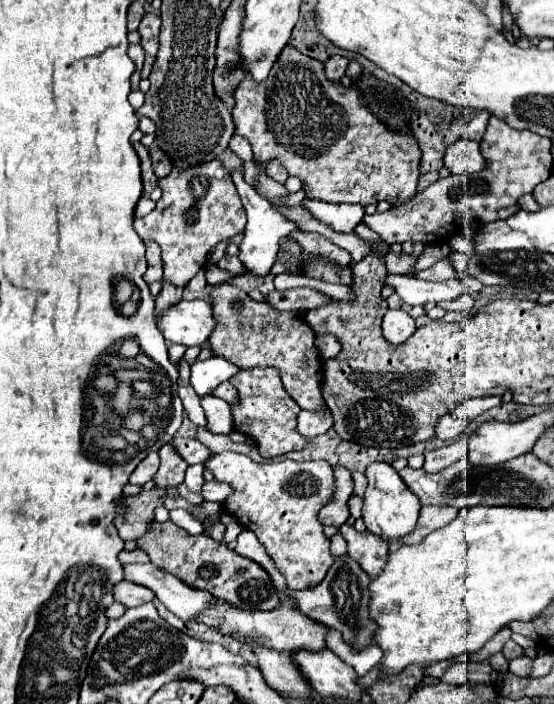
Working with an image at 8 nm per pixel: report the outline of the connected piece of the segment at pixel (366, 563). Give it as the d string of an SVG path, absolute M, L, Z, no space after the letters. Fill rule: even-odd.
M342 524L342 536L348 542L350 556L360 562L364 572L376 578L388 562L388 544L370 532L356 532L348 524Z

